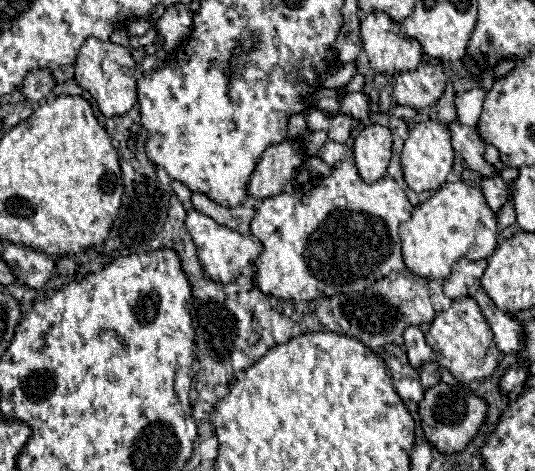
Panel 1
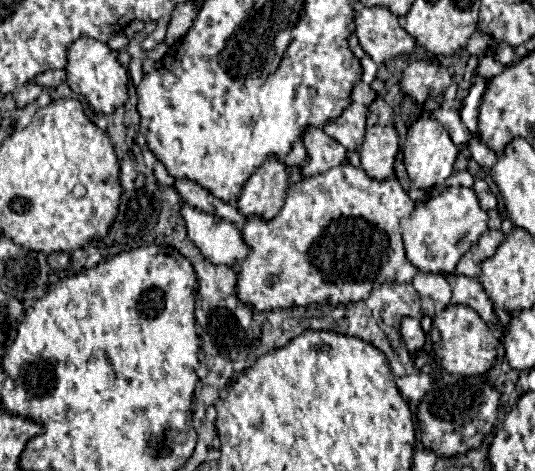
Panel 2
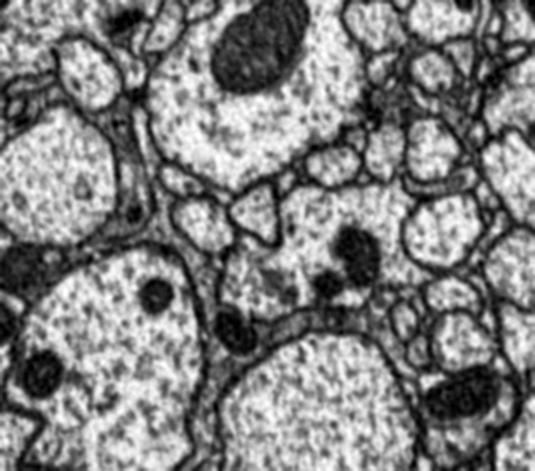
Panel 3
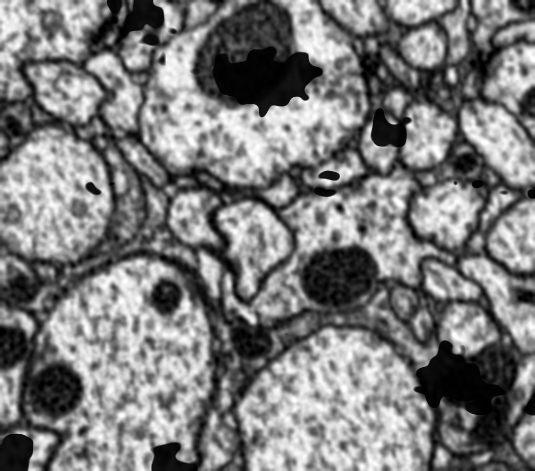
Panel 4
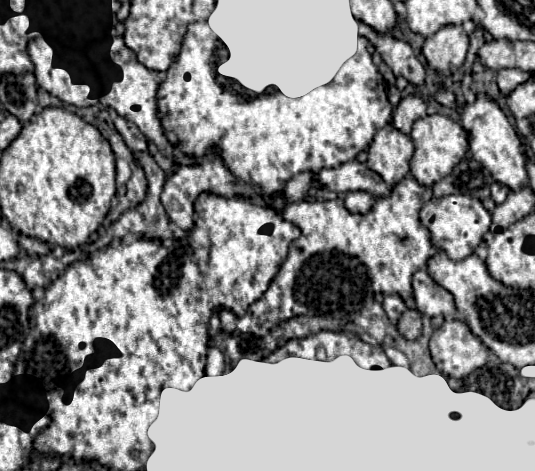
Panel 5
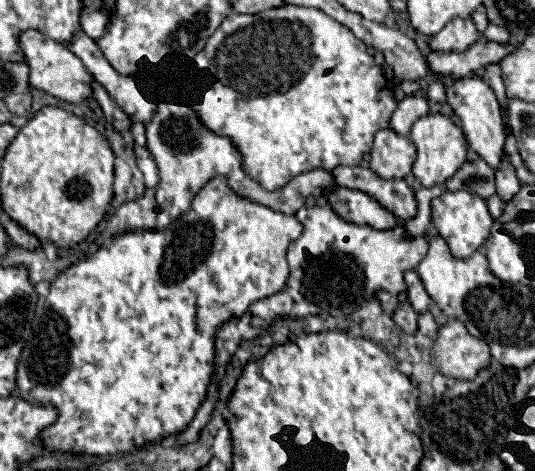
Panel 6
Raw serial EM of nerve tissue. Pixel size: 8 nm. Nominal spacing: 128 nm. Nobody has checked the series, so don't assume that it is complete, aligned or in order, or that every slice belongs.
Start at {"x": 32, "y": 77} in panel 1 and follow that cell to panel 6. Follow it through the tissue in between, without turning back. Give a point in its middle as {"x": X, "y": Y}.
{"x": 0, "y": 143}

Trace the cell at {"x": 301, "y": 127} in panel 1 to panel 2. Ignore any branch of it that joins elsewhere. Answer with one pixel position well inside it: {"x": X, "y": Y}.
{"x": 324, "y": 153}

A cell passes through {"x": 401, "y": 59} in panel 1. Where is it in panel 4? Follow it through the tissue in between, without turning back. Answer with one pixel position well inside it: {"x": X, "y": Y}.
{"x": 351, "y": 5}

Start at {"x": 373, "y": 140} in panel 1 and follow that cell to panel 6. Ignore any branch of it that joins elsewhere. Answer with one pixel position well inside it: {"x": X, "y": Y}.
{"x": 393, "y": 155}

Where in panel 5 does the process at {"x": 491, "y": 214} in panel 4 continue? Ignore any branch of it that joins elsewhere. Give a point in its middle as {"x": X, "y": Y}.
{"x": 519, "y": 204}

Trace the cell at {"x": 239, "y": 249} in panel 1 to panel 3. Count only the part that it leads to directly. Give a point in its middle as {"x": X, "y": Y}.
{"x": 203, "y": 220}

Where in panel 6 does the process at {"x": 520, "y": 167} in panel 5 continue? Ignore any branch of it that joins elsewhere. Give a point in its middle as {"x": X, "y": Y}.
{"x": 481, "y": 118}

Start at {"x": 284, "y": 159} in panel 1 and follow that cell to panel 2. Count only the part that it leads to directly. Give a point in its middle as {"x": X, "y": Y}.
{"x": 264, "y": 194}

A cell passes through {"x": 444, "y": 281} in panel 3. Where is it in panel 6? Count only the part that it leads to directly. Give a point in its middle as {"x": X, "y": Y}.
{"x": 421, "y": 301}

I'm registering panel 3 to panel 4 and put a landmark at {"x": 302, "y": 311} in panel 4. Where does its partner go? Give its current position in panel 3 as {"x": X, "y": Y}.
{"x": 296, "y": 314}

